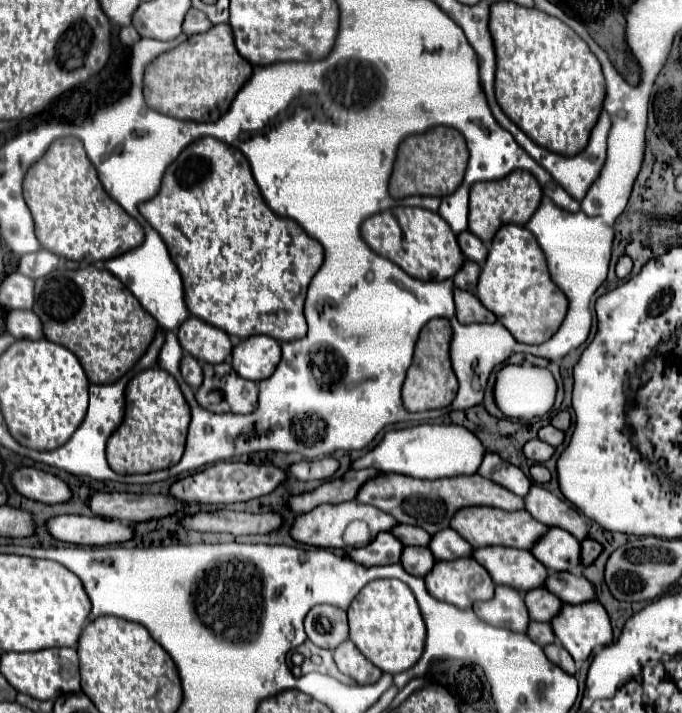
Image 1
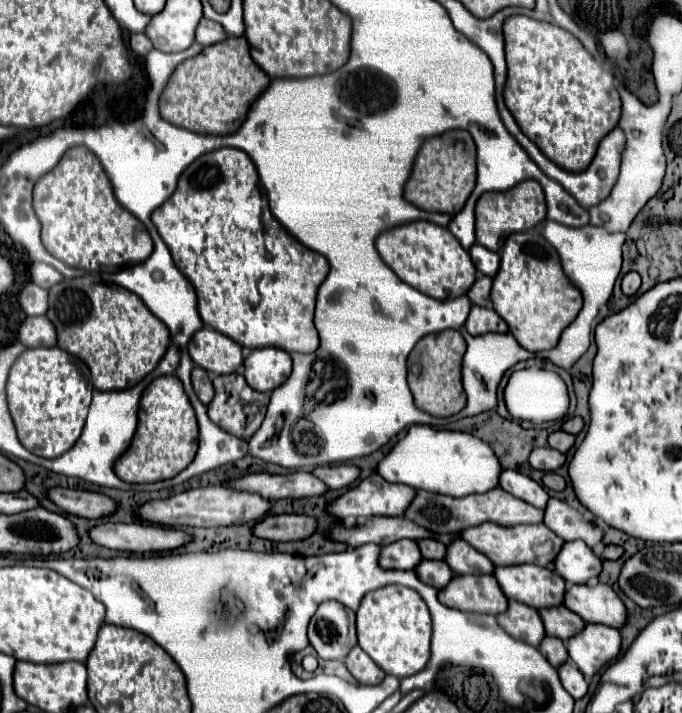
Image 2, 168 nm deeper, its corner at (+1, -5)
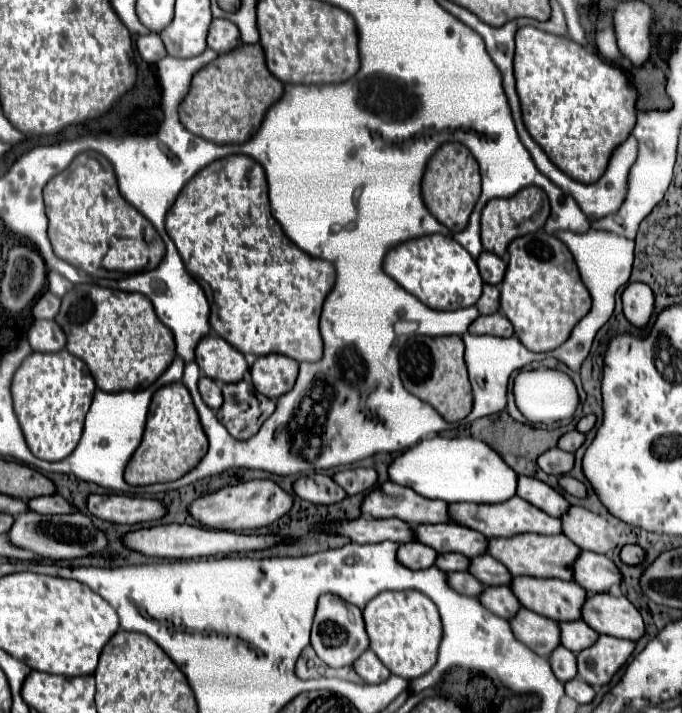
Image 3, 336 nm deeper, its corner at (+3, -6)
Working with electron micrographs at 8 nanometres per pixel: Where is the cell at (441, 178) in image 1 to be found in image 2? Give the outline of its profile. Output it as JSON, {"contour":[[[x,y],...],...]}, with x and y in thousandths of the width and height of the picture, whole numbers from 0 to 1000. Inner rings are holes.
{"contour":[[[660,182],[648,191],[622,196],[607,244],[595,261],[595,278],[625,297],[651,297],[669,303],[698,261],[698,205],[683,182]]]}

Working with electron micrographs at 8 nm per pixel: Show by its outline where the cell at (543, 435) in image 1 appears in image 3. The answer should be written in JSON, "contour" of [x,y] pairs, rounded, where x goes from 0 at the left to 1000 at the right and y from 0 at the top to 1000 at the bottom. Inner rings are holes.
{"contour":[[[850,604],[827,607],[827,610],[818,616],[818,627],[821,627],[824,633],[836,633],[836,635],[842,635],[853,621],[856,621],[856,607],[850,607]]]}

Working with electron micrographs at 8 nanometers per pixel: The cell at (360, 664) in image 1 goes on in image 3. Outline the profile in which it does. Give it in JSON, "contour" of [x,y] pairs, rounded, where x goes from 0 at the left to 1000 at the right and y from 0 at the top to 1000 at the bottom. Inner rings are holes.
{"contour":[[[540,910],[519,927],[519,941],[537,955],[537,958],[560,958],[572,950],[572,941],[560,933],[560,927]]]}

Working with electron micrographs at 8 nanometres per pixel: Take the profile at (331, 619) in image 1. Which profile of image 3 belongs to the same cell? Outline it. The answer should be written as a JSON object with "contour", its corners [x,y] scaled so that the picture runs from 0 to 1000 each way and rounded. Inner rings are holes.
{"contour":[[[472,835],[466,840],[466,854],[457,877],[457,896],[455,896],[463,919],[484,935],[507,935],[516,933],[537,910],[540,910],[540,893],[534,885],[534,871],[528,865],[528,857],[513,854],[507,843],[501,843],[493,835]]]}

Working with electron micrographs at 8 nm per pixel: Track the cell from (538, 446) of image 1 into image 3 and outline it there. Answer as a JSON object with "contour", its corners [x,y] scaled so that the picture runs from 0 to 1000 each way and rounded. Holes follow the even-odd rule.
{"contour":[[[806,630],[789,641],[789,655],[798,663],[812,663],[812,666],[830,666],[842,652],[842,638],[821,633],[821,630]]]}

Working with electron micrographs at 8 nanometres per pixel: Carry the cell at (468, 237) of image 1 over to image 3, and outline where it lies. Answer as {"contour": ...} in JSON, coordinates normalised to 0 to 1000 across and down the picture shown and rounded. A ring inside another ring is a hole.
{"contour":[[[707,352],[704,360],[698,363],[698,369],[701,369],[701,377],[704,377],[704,386],[707,386],[710,397],[730,400],[736,394],[739,380],[742,380],[742,369],[730,358]]]}

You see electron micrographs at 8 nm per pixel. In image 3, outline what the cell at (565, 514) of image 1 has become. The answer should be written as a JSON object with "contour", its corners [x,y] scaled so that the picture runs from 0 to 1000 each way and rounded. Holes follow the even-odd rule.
{"contour":[[[836,711],[821,728],[824,748],[850,770],[889,778],[906,764],[909,748],[883,722],[874,722],[856,711]]]}

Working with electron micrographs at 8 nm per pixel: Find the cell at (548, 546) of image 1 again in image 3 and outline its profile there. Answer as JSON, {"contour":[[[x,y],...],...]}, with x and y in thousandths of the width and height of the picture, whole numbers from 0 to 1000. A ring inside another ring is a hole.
{"contour":[[[850,773],[848,784],[842,787],[839,804],[842,815],[865,835],[886,832],[912,812],[903,792],[889,778],[877,778],[871,773]]]}

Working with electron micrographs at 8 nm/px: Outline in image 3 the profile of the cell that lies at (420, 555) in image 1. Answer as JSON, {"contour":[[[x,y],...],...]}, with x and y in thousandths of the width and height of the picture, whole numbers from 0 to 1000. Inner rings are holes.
{"contour":[[[663,801],[663,804],[654,804],[654,809],[657,809],[657,820],[674,835],[698,837],[701,829],[707,829],[707,820],[701,820],[701,815],[686,801]]]}

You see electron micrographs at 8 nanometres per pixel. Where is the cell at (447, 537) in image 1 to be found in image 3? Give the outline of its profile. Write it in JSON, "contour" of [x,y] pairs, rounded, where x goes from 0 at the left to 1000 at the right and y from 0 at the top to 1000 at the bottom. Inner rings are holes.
{"contour":[[[713,776],[689,784],[686,804],[692,804],[707,820],[745,820],[751,812],[742,795],[736,795],[736,790],[730,790]]]}

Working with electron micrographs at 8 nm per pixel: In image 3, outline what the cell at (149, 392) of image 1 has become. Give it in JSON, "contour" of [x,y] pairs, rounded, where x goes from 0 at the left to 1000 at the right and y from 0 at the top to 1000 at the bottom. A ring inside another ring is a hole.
{"contour":[[[264,534],[240,540],[223,557],[211,613],[205,627],[196,633],[194,644],[185,652],[182,675],[188,680],[223,680],[223,677],[258,675],[296,644],[302,627],[305,619],[273,543]]]}

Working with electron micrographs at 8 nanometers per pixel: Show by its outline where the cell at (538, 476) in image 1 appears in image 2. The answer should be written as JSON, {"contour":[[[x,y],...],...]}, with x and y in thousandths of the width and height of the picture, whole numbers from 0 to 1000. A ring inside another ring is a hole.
{"contour":[[[804,662],[804,665],[798,665],[795,676],[798,676],[798,682],[806,684],[806,687],[827,687],[827,684],[830,684],[830,673],[827,673],[824,668],[818,668],[815,662]]]}

